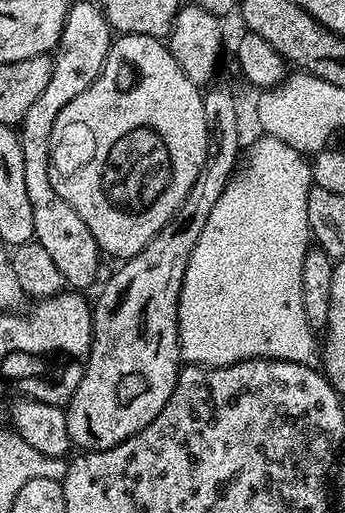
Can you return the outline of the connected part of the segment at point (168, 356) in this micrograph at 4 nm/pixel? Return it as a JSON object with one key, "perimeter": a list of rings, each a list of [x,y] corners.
{"perimeter":[[[206,88],[201,99],[203,115],[209,124],[209,146],[199,179],[195,179],[195,187],[187,191],[187,199],[183,199],[179,211],[166,223],[163,231],[159,231],[155,239],[151,239],[151,243],[139,251],[139,255],[128,258],[122,264],[125,265],[122,269],[115,270],[109,282],[100,286],[102,289],[97,302],[92,302],[93,328],[83,379],[79,379],[79,387],[75,387],[65,409],[67,431],[78,450],[103,451],[131,439],[131,435],[143,431],[143,427],[147,427],[147,423],[151,423],[151,419],[163,411],[171,399],[171,391],[175,391],[177,374],[183,368],[177,330],[177,304],[179,291],[183,287],[183,275],[187,271],[191,251],[195,251],[195,243],[199,243],[199,234],[207,224],[207,215],[211,215],[211,207],[219,203],[219,195],[223,195],[229,185],[243,153],[241,125],[237,122],[237,101],[231,90],[213,88]]]}

